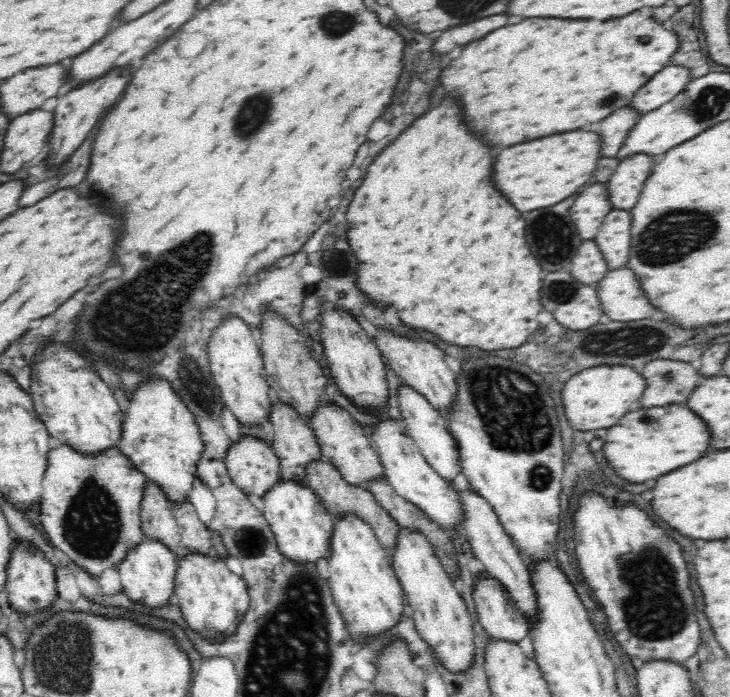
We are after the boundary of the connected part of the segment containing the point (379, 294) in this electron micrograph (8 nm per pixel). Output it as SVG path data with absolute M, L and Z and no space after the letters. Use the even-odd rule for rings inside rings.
M446 96L430 112L418 116L390 146L386 146L378 154L374 164L368 166L362 186L356 190L356 194L348 206L348 220L352 224L352 228L347 232L349 248L356 252L354 255L360 280L359 288L368 292L368 295L374 300L396 304L398 314L406 324L410 324L414 328L432 330L440 338L460 344L460 346L478 346L484 350L494 350L494 348L520 350L520 347L528 340L528 336L534 334L541 326L536 316L545 310L542 296L540 296L544 274L542 274L542 266L540 266L538 258L530 250L530 244L526 238L526 220L522 218L522 212L494 184L494 166L496 166L498 148L484 142L482 136L472 132L472 128L468 126L468 122L464 118L464 112L466 110L464 110L462 102L458 102L454 96Z

